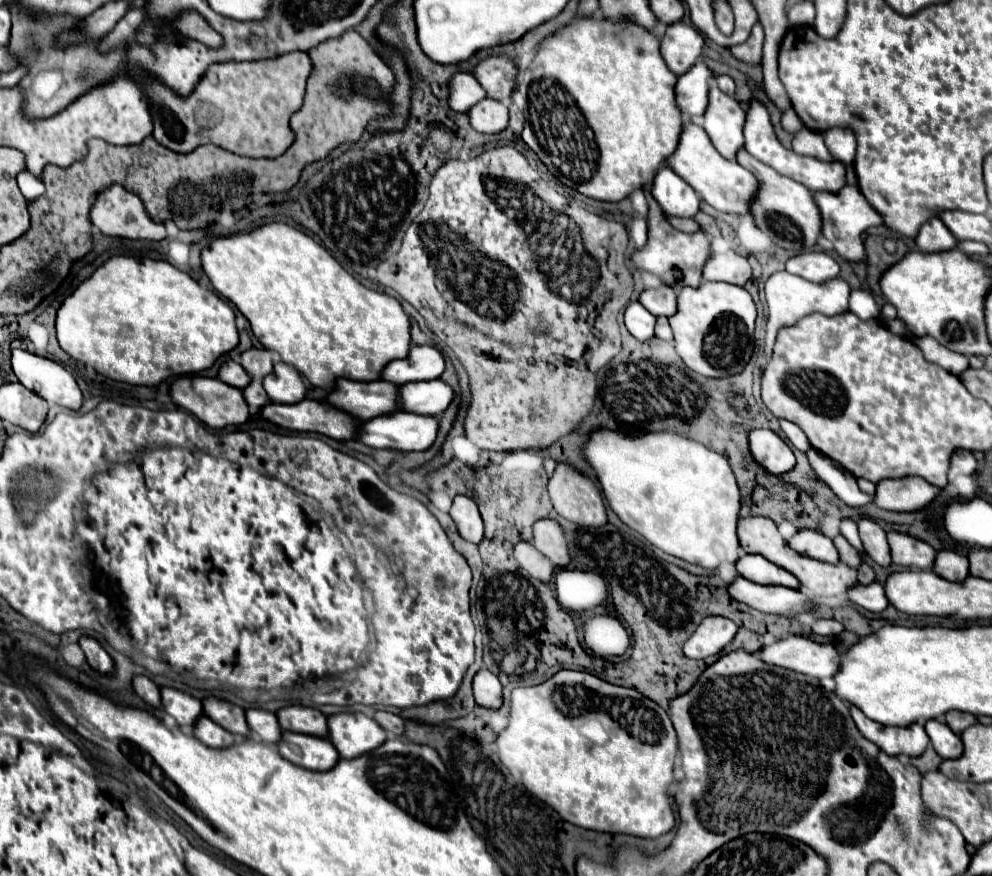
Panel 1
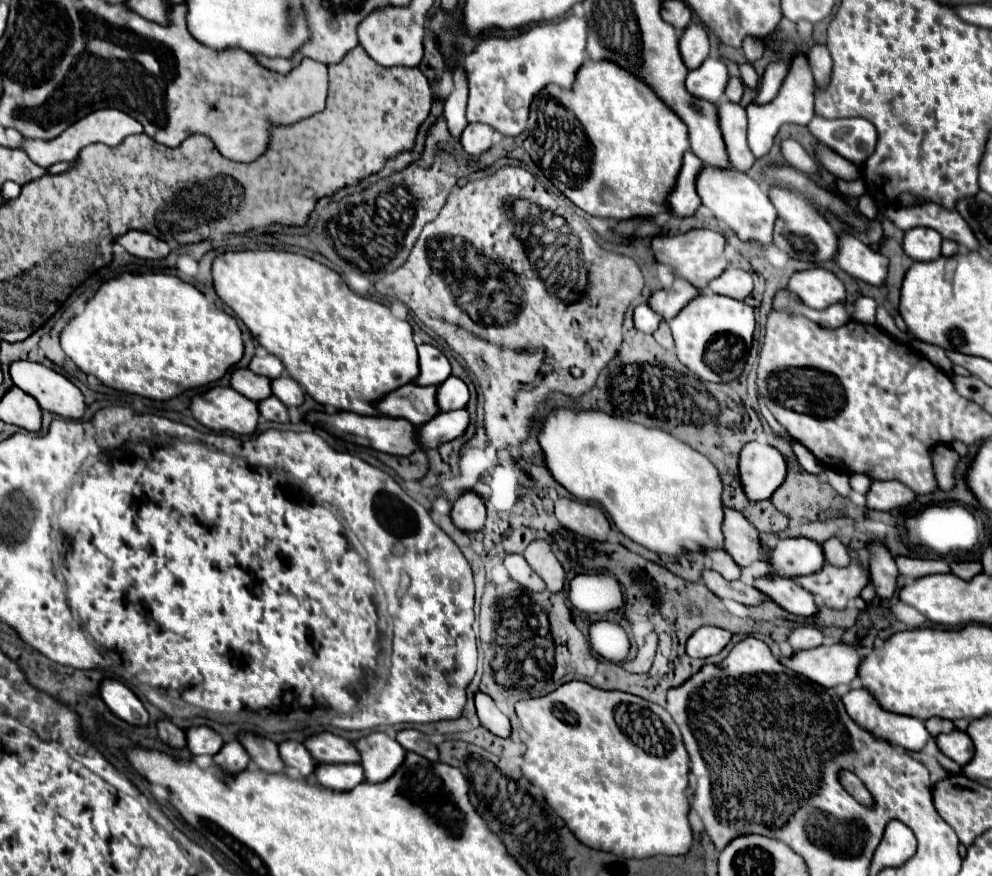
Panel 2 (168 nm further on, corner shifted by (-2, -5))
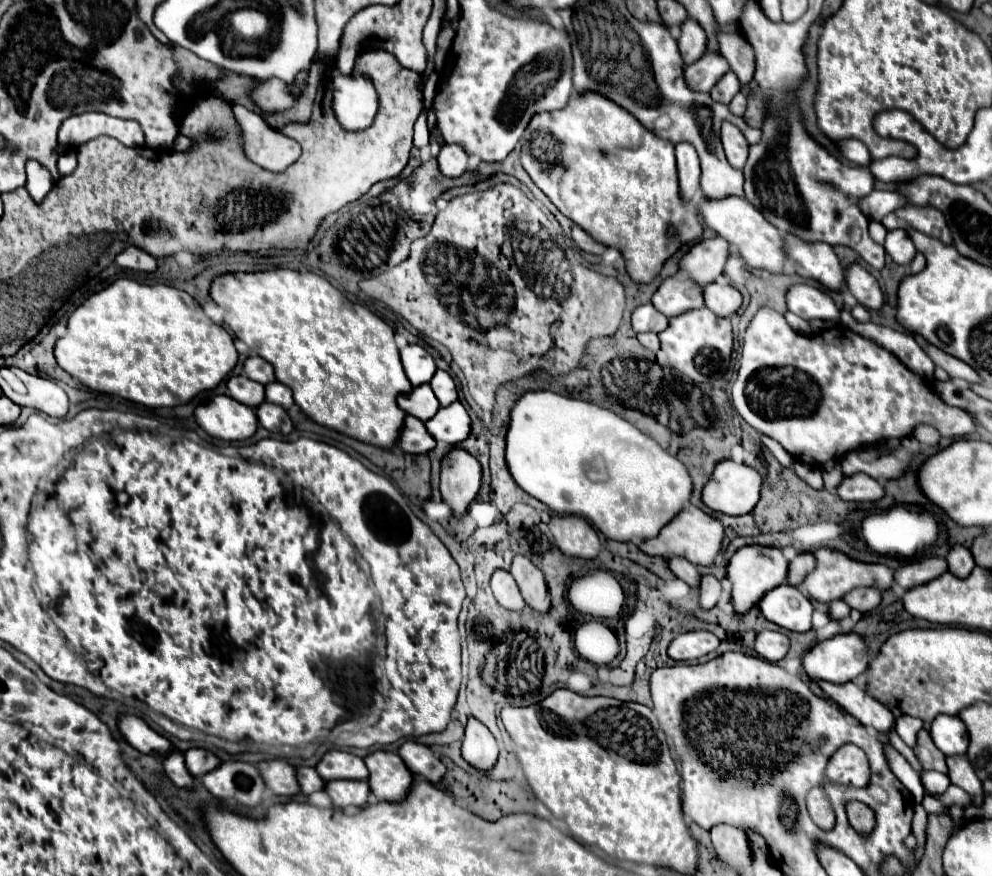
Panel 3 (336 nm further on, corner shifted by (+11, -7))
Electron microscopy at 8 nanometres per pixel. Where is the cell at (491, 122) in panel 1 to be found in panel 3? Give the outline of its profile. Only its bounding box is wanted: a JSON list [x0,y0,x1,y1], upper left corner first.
[437,143,469,177]

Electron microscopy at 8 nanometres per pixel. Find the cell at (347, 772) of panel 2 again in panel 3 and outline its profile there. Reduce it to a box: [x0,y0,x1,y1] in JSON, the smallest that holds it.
[325,779,369,809]

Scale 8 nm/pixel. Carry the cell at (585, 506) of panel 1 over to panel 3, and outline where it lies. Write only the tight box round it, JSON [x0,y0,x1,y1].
[549,515,599,559]

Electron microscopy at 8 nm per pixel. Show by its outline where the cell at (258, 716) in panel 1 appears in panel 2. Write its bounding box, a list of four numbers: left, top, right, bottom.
[278,741,316,777]

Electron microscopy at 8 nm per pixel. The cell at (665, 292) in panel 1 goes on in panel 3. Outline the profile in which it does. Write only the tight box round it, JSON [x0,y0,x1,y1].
[651,277,703,319]

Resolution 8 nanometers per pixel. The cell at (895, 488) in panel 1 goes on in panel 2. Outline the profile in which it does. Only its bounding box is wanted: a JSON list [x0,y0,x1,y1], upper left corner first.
[866,481,914,511]

